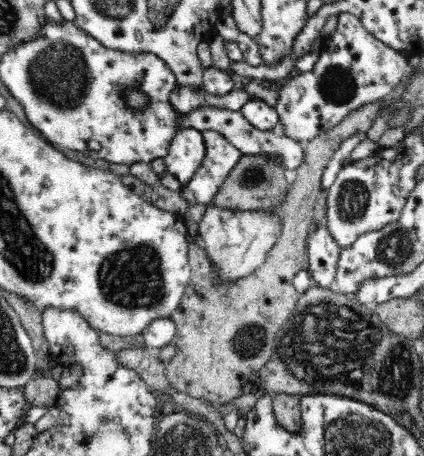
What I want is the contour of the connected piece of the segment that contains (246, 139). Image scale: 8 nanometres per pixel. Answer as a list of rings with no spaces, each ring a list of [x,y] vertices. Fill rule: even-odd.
[[[201,108],[187,113],[183,128],[195,128],[201,132],[207,129],[217,130],[227,136],[227,140],[241,150],[241,154],[257,154],[267,152],[269,156],[281,156],[285,160],[285,166],[289,170],[297,170],[305,163],[305,153],[303,147],[297,140],[280,134],[275,129],[261,130],[255,128],[250,121],[240,112],[217,108]]]

